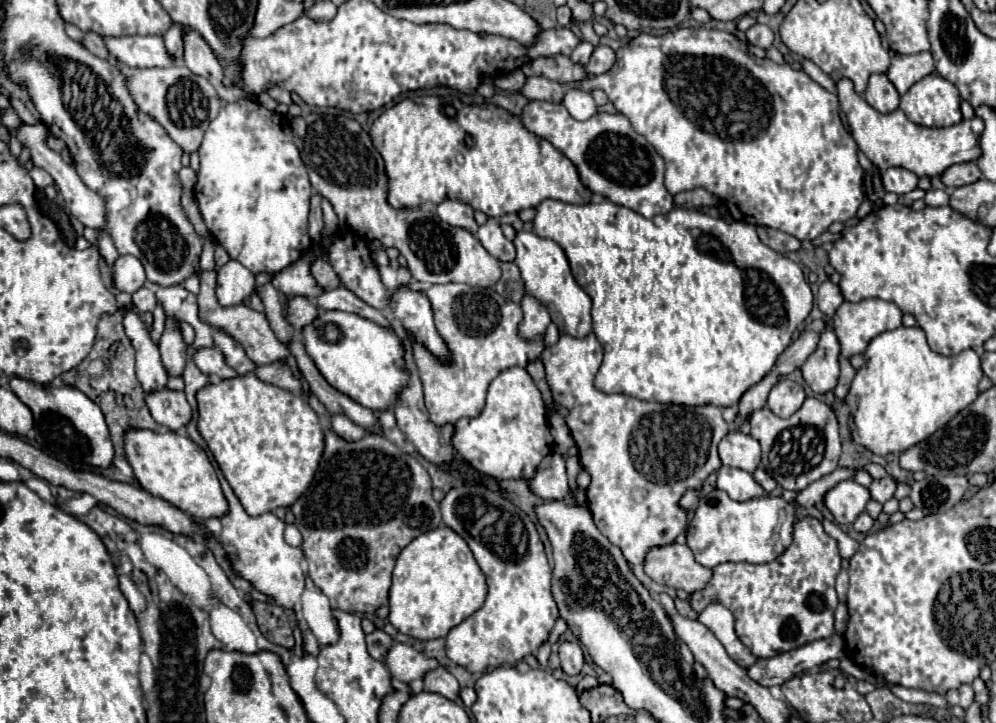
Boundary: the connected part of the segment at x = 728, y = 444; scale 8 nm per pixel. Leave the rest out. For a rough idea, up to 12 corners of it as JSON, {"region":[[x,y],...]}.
{"region":[[740,430],[718,444],[724,466],[754,472],[760,444]]}

